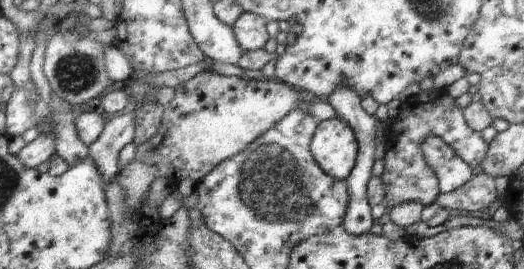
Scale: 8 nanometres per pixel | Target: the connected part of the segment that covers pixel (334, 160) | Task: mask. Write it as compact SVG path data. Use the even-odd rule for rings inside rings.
M342 118L320 122L311 146L321 168L346 181L357 162L359 143L353 127Z

